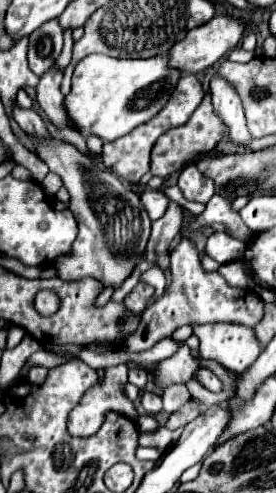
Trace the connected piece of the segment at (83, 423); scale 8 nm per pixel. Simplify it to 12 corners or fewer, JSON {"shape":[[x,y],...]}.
{"shape":[[107,367],[71,411],[75,437],[99,431],[109,411],[137,419],[125,395],[129,367]]}

